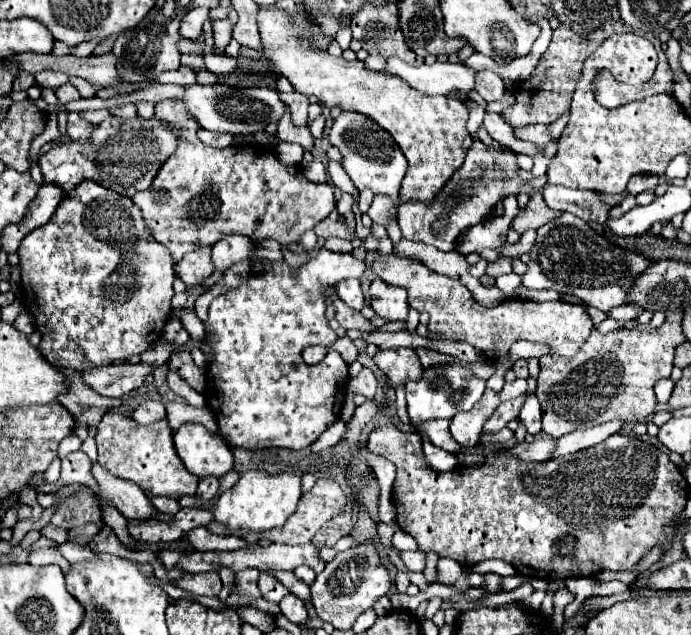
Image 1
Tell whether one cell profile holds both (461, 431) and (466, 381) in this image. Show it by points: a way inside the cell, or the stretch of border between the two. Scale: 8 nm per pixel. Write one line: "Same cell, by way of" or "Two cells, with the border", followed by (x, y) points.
Two cells, with the border (450, 420), (458, 413), (470, 412), (472, 407), (480, 402), (484, 391), (487, 389)

